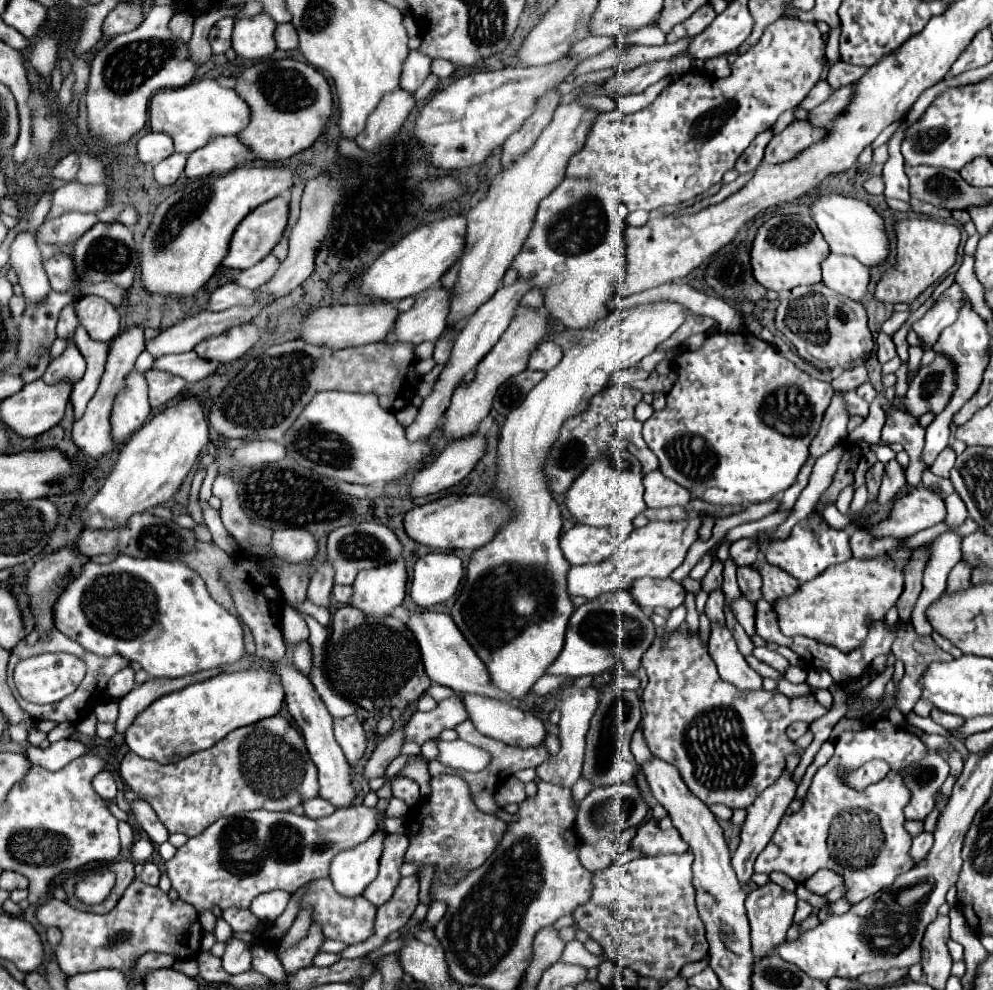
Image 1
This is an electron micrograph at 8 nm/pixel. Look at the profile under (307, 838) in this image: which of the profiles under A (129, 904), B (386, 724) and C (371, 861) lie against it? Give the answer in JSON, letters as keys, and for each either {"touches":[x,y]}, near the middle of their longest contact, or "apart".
{"A":{"touches":[188,904]},"B":"apart","C":{"touches":[348,849]}}

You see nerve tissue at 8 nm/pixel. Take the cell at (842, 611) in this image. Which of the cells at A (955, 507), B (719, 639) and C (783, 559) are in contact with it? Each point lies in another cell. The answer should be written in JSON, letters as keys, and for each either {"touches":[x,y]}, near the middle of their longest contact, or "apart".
{"A":{"touches":[955,525]},"B":"apart","C":{"touches":[826,569]}}

